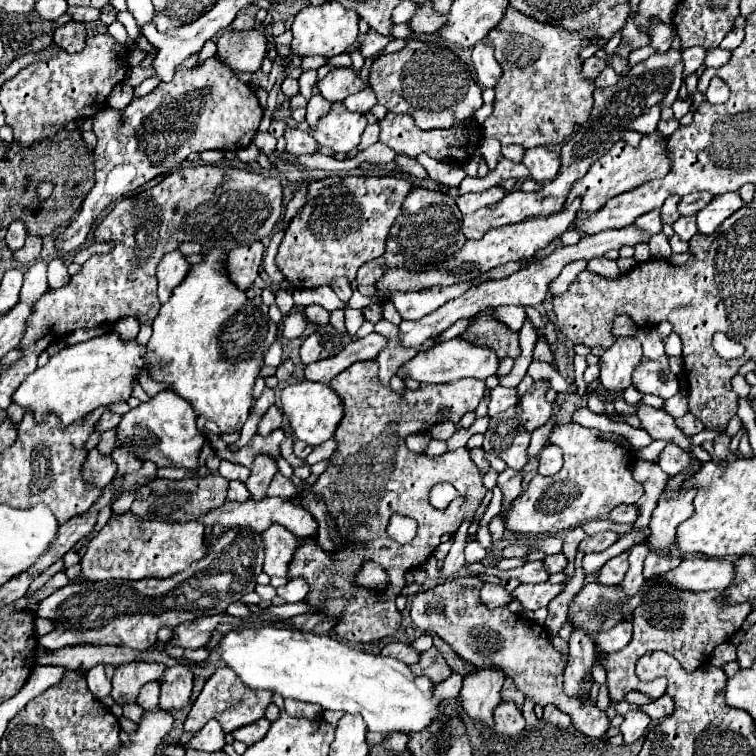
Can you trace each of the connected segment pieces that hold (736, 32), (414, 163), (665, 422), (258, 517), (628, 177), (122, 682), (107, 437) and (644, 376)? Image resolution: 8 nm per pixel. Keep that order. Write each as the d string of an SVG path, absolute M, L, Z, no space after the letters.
M732 28L732 30L726 34L726 38L722 40L720 48L724 48L724 50L734 50L736 46L740 46L742 40L744 40L744 30L742 30L742 28Z
M396 155L394 161L404 173L419 179L428 178L427 171L415 158L409 158L406 155Z
M620 394L612 400L612 404L614 404L616 412L628 414L628 416L636 416L636 418L642 422L642 428L644 428L652 438L672 440L674 444L682 446L684 450L692 450L695 456L698 452L702 451L701 446L694 446L690 442L690 438L684 436L680 428L676 428L674 418L668 416L664 410L656 410L656 408L646 406L646 404L642 404L642 402L638 402L638 404L626 404L626 400L624 400Z
M274 496L274 498L264 498L264 500L260 500L260 502L256 502L256 500L246 500L246 502L226 500L222 506L200 514L200 516L196 518L196 522L204 524L204 526L220 524L220 526L226 528L226 530L244 526L244 528L250 528L250 530L254 530L254 532L264 532L270 524L276 522L276 524L288 528L288 530L290 530L292 534L296 534L298 538L308 538L308 534L316 534L316 530L318 530L318 522L314 520L314 516L312 516L310 512L300 510L300 508L292 506L290 500L282 500L282 498L278 498L278 496Z
M658 132L642 136L640 148L632 148L626 142L616 142L602 158L598 158L592 164L588 174L584 178L580 178L580 182L576 182L572 194L566 200L566 206L570 206L578 198L580 210L576 212L576 218L596 214L614 196L620 196L628 190L634 190L634 188L638 188L650 180L664 178L668 174L668 170L670 170L670 162L664 154L664 138Z
M128 662L116 668L112 678L112 698L126 706L136 702L140 688L150 680L160 680L166 666L160 662Z
M108 430L108 432L104 432L102 436L100 436L100 442L98 442L98 452L100 454L110 454L114 448L116 448L118 444L116 444L116 432L114 430Z
M668 358L642 360L632 376L632 384L642 394L656 394L660 398L672 398L678 394L678 380L668 368Z

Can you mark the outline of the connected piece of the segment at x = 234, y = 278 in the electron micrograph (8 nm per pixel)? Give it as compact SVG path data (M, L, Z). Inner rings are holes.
M252 242L244 246L236 246L226 254L226 274L230 282L238 290L248 290L260 270L264 258L264 244L262 242Z

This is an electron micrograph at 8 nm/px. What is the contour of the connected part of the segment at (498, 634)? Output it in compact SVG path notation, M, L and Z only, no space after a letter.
M478 576L454 578L432 590L420 592L412 600L412 620L416 628L424 634L436 634L446 644L454 648L454 652L470 662L472 666L490 670L500 668L506 678L512 678L516 688L532 698L534 704L546 706L554 704L562 712L570 714L572 726L590 738L602 738L608 730L608 716L600 712L592 702L580 706L578 698L568 698L562 690L562 672L566 660L552 646L544 626L528 620L520 614L512 614L506 608L486 608L480 598L480 580Z

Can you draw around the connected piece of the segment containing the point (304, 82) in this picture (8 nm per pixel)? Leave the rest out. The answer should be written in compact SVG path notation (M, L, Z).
M308 70L308 72L304 72L304 74L298 78L298 82L300 82L300 94L306 96L308 100L312 98L312 88L316 86L316 80L318 80L318 76L316 76L314 70Z

